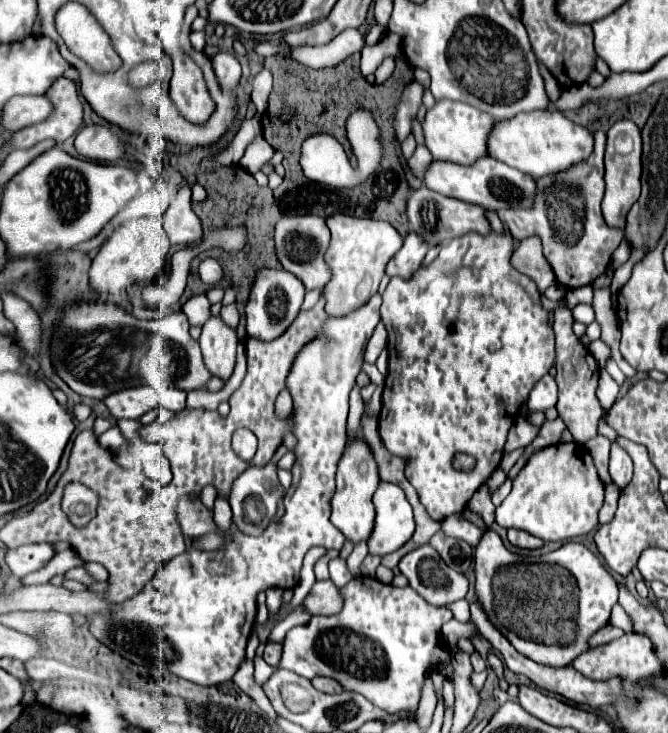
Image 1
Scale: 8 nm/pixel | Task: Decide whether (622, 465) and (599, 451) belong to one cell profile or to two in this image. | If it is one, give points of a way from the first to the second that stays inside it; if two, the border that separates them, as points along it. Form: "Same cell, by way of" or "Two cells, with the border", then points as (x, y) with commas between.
Two cells, with the border (611, 443), (608, 464), (609, 475), (611, 476), (611, 483)

